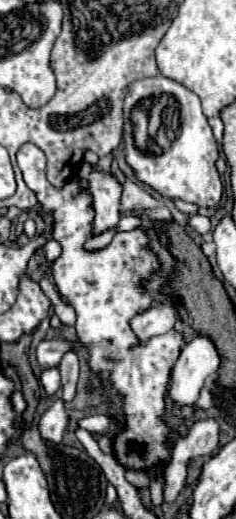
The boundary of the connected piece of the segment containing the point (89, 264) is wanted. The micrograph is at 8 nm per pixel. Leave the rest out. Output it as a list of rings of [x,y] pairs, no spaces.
[[[32,143],[18,149],[16,161],[26,185],[36,193],[42,213],[52,217],[52,237],[62,245],[62,255],[52,263],[52,277],[60,295],[76,309],[76,335],[88,353],[86,365],[94,373],[108,371],[112,389],[122,397],[124,423],[122,431],[112,441],[112,449],[116,451],[114,457],[126,469],[148,473],[160,469],[160,477],[164,479],[164,503],[174,503],[186,483],[188,463],[196,457],[212,455],[212,451],[220,447],[220,429],[216,419],[186,421],[186,435],[176,435],[172,447],[168,447],[172,427],[166,423],[166,417],[172,415],[172,411],[166,407],[166,395],[170,371],[184,345],[184,335],[180,331],[168,331],[142,343],[130,327],[134,315],[152,307],[154,299],[146,289],[146,281],[160,273],[160,261],[150,249],[148,231],[142,227],[118,231],[104,249],[84,249],[84,243],[94,235],[92,193],[82,187],[80,179],[72,179],[60,189],[50,185],[44,171],[44,153]]]

